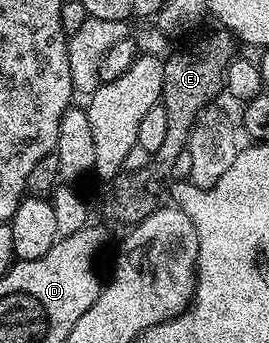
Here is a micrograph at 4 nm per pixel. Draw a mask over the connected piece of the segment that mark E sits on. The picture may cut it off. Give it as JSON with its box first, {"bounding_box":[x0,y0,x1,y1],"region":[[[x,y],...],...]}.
{"bounding_box":[104,29,237,225],"region":[[[216,29],[213,35],[197,41],[193,47],[164,59],[164,80],[160,98],[166,109],[166,137],[158,150],[152,152],[152,159],[143,169],[124,171],[111,180],[108,196],[104,199],[104,215],[112,223],[135,225],[156,210],[160,190],[172,179],[174,160],[188,150],[188,138],[197,117],[213,102],[216,94],[224,91],[224,78],[230,61],[237,58],[237,40],[231,31]]]}

